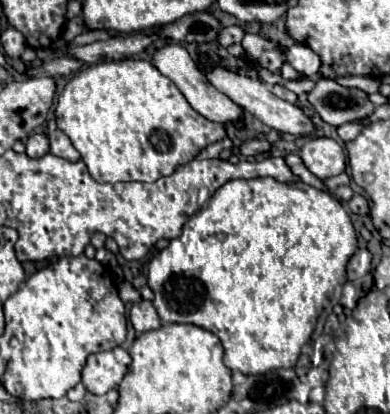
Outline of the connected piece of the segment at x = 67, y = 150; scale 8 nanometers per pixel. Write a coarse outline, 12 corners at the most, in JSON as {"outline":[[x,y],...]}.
{"outline":[[55,130],[49,134],[51,154],[79,160],[71,140]]}

